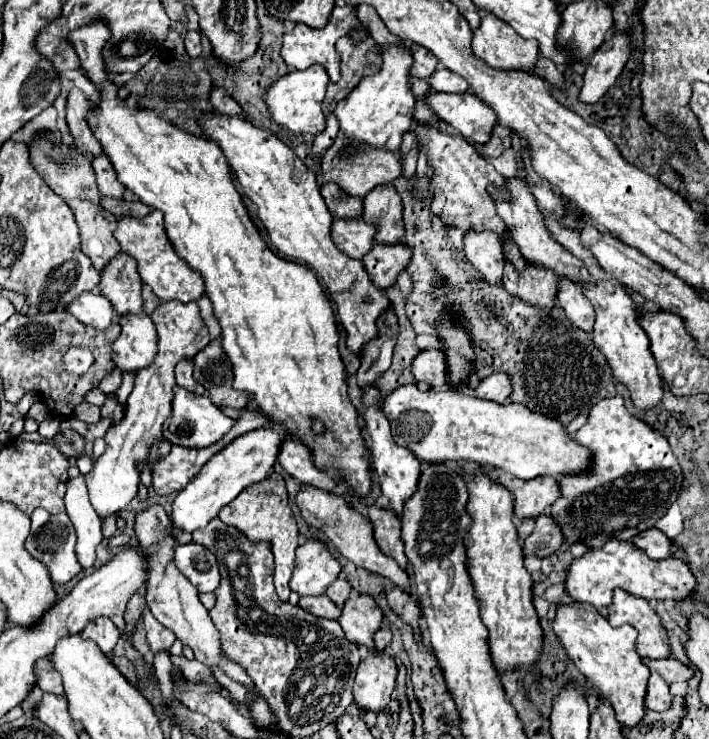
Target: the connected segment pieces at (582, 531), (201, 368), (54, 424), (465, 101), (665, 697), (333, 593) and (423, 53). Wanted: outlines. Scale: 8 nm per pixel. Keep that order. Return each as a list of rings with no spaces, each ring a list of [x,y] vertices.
[[[623,396],[603,398],[603,402],[597,402],[589,414],[587,424],[575,434],[575,438],[593,450],[595,462],[589,474],[561,478],[561,498],[551,506],[551,514],[559,524],[567,544],[583,542],[589,548],[601,548],[611,538],[627,542],[635,534],[653,528],[655,522],[677,500],[683,482],[683,472],[675,454],[671,452],[667,438],[659,430],[631,414],[625,408]]]
[[[221,336],[211,340],[199,354],[193,358],[195,362],[195,380],[203,384],[209,392],[213,404],[217,406],[231,406],[231,408],[247,408],[247,394],[241,390],[233,390],[233,374],[231,362],[227,362],[227,354],[223,354]]]
[[[49,415],[40,424],[38,428],[38,433],[44,438],[52,438],[58,434],[60,430],[60,419]]]
[[[429,94],[429,108],[471,144],[485,144],[495,128],[495,112],[473,94]]]
[[[651,674],[647,696],[645,696],[647,708],[663,712],[671,706],[671,702],[673,702],[673,694],[669,692],[669,684],[663,682],[663,678],[659,678],[659,674]]]
[[[337,578],[337,580],[327,588],[325,594],[327,594],[339,608],[343,608],[345,600],[347,600],[349,594],[351,594],[351,584],[349,584],[347,580],[343,580],[343,578]]]
[[[419,44],[411,46],[411,52],[413,52],[413,56],[415,56],[415,62],[413,62],[413,66],[411,66],[411,76],[427,80],[427,78],[435,72],[439,60],[437,60],[427,48],[423,48],[423,46],[419,46]]]

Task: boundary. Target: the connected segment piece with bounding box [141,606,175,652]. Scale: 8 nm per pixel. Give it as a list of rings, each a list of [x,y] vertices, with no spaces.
[[[145,606],[143,610],[143,624],[145,624],[145,630],[147,630],[147,642],[151,646],[153,652],[159,652],[161,648],[171,648],[171,644],[175,642],[175,634],[171,630],[167,630],[163,624],[159,624],[153,614],[149,612],[149,608]]]

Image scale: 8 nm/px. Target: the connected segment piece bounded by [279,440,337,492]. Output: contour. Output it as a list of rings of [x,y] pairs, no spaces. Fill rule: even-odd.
[[[287,440],[281,448],[279,454],[279,464],[283,466],[285,472],[289,472],[293,478],[297,478],[301,484],[307,486],[315,486],[327,492],[333,492],[337,482],[335,478],[331,478],[327,472],[319,470],[313,462],[313,454],[309,452],[311,448],[307,448],[303,442],[299,440]]]

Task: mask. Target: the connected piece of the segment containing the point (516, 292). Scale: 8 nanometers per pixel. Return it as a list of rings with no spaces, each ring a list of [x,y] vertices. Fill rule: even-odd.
[[[505,260],[505,270],[503,270],[503,278],[501,284],[505,286],[505,290],[517,298],[523,298],[531,304],[537,304],[545,310],[553,308],[553,300],[557,298],[557,286],[559,286],[559,278],[555,278],[555,274],[551,274],[551,270],[543,268],[543,266],[535,266],[531,262],[527,262],[525,270],[515,270],[513,264],[509,260]]]

